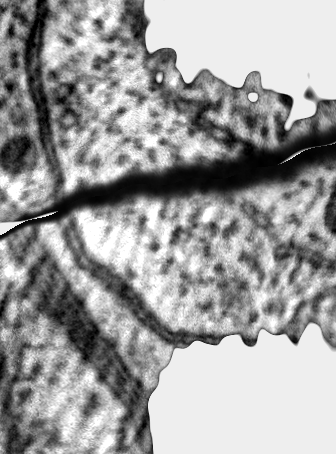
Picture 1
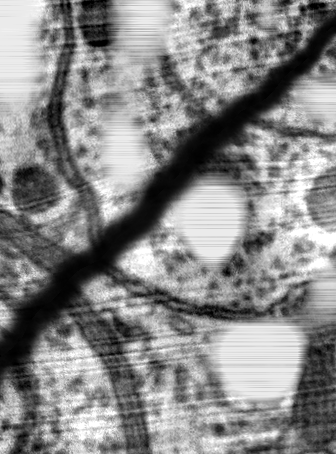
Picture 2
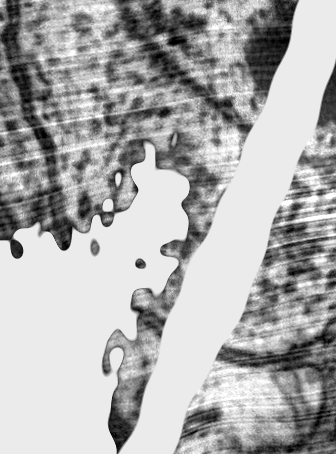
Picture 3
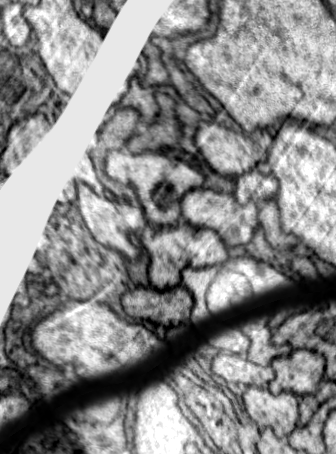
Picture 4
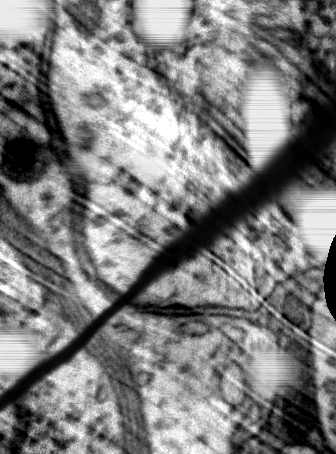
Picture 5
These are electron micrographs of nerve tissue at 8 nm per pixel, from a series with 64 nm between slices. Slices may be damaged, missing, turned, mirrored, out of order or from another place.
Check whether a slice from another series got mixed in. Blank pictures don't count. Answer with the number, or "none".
4

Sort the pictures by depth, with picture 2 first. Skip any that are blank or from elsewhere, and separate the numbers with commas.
2, 5, 1, 3

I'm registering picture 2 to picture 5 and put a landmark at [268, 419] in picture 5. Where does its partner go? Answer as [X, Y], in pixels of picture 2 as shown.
[284, 427]

